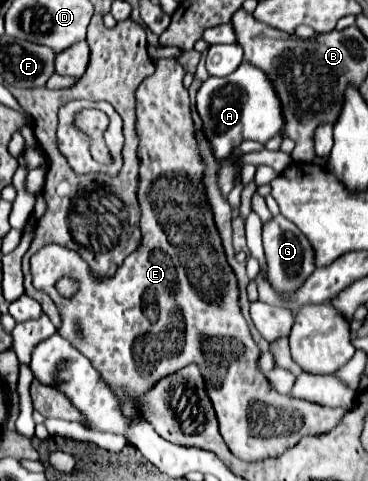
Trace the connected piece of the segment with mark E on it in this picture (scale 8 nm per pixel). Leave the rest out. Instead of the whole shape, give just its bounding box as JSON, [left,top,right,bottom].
[30,59,346,463]

